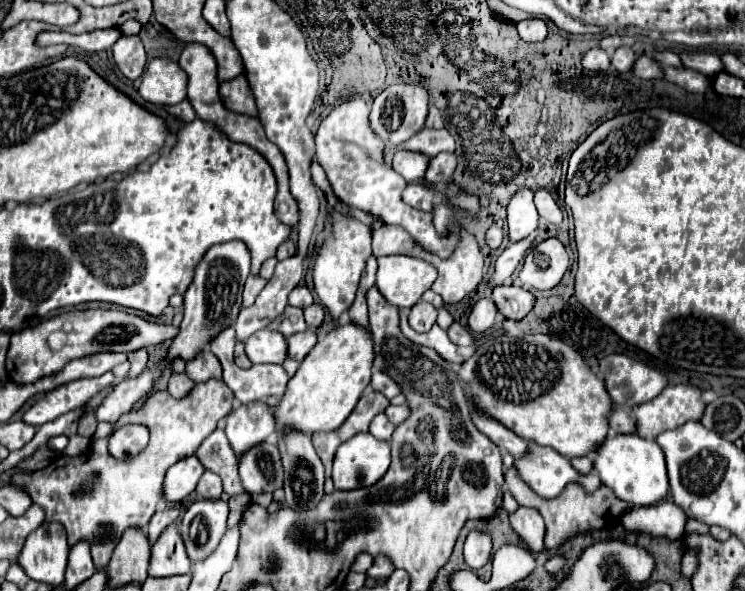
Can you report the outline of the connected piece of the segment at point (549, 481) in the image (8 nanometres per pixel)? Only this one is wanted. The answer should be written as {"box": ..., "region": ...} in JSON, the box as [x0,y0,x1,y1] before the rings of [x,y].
{"box":[513,440,601,498],"region":[[[531,440],[529,456],[523,456],[523,460],[515,460],[513,466],[517,470],[517,476],[543,498],[555,498],[569,482],[579,482],[587,492],[593,492],[601,486],[597,474],[577,474],[569,458],[559,456],[559,452],[555,452],[553,448],[539,446]]]}

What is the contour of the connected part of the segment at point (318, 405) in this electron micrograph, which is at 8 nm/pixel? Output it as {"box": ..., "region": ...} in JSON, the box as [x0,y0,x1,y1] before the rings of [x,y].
{"box":[275,322,373,434],"region":[[[355,322],[333,328],[329,334],[319,338],[295,376],[289,380],[287,392],[275,408],[277,422],[289,428],[301,428],[301,432],[307,434],[337,430],[353,412],[359,396],[371,382],[373,360],[373,336],[367,328],[361,328]]]}

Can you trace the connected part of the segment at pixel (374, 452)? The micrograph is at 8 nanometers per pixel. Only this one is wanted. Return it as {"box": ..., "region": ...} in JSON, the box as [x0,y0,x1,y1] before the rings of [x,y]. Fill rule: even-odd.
{"box":[331,432,389,490],"region":[[[359,432],[337,448],[331,478],[337,490],[365,488],[373,486],[387,472],[389,464],[389,442],[377,440],[369,432]]]}

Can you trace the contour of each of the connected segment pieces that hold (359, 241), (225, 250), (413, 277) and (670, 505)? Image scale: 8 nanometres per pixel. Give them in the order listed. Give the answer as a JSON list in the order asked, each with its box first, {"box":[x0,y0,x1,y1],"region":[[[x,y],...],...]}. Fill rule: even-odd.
[{"box":[313,214,371,320],"region":[[[335,214],[331,218],[331,234],[327,234],[321,242],[321,248],[317,250],[315,262],[313,262],[313,286],[321,300],[321,304],[327,308],[327,312],[337,320],[343,312],[349,310],[351,302],[355,300],[359,278],[365,270],[365,260],[371,256],[371,230],[363,222],[359,222],[353,216]]]},{"box":[169,240,251,360],"region":[[[239,240],[217,244],[205,252],[205,256],[195,268],[191,286],[183,294],[185,316],[181,322],[181,332],[169,348],[169,360],[175,356],[181,356],[183,360],[195,358],[209,344],[213,336],[217,336],[221,330],[225,330],[237,320],[237,314],[241,310],[243,284],[245,278],[249,276],[249,264],[251,264],[249,250]],[[229,294],[231,294],[231,302],[229,302]]]},{"box":[377,256,437,308],"region":[[[413,256],[377,258],[377,288],[383,298],[397,308],[411,308],[417,304],[435,278],[437,270],[425,260],[417,260]]]},{"box":[621,502,687,540],"region":[[[661,502],[657,506],[629,506],[621,516],[627,530],[641,530],[653,536],[665,536],[669,540],[679,540],[685,536],[687,514],[675,502]]]}]

